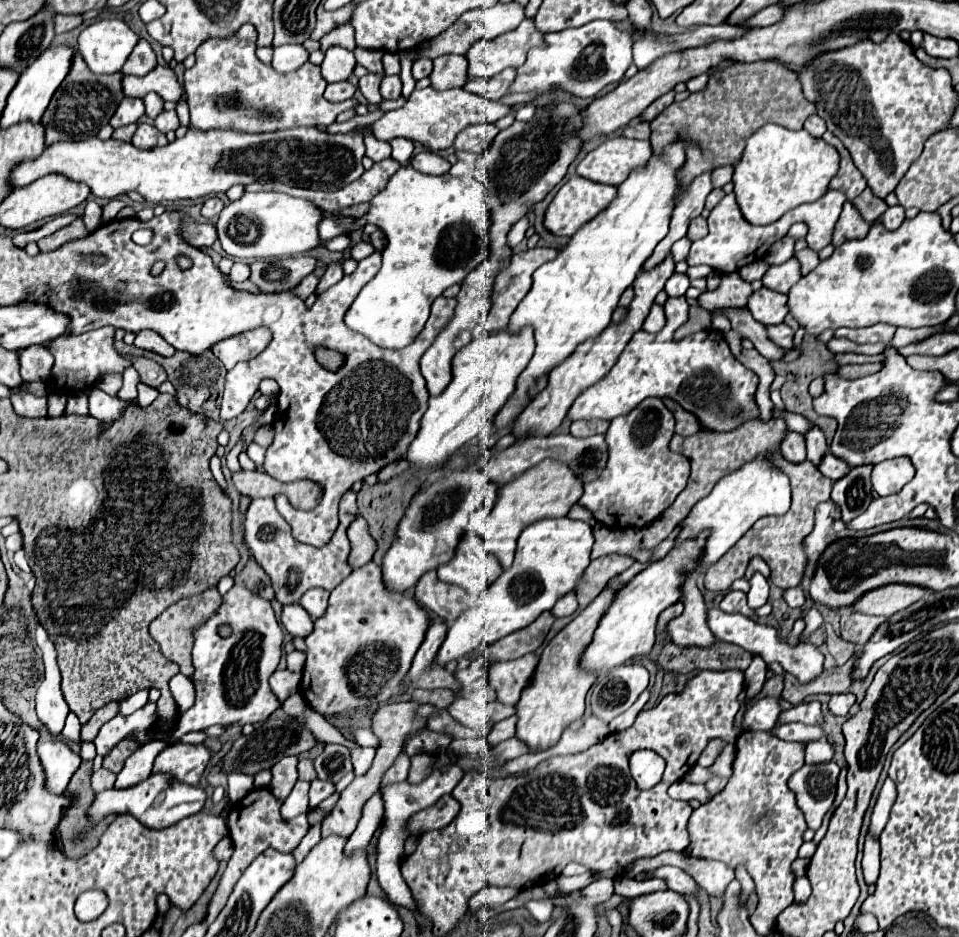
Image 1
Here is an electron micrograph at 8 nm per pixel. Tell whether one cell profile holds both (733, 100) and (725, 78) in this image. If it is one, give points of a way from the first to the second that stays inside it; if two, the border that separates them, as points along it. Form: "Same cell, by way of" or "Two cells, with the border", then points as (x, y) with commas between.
Same cell, by way of (728, 90)

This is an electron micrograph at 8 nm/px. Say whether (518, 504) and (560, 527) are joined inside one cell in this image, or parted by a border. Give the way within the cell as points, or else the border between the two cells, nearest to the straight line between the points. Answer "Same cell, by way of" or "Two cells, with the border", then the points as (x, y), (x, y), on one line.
Two cells, with the border (504, 569), (510, 568), (511, 564), (513, 564), (518, 537), (527, 526), (545, 518), (562, 518), (567, 516)

